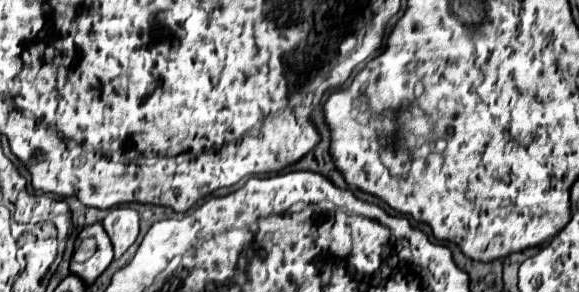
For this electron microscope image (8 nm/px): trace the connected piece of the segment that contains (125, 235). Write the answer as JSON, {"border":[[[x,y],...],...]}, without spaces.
{"border":[[[114,208],[106,214],[102,226],[112,240],[114,256],[120,258],[138,238],[138,212],[132,208]]]}

